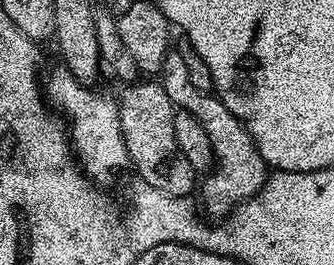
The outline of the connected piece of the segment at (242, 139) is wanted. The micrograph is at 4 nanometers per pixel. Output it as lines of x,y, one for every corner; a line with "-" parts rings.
177,50
166,53
162,63
160,83
164,86
164,94
168,94
168,98
174,103
175,109
192,114
192,118
196,118
196,122
204,126
204,134
208,134
208,142
212,142
214,163
212,170
205,173
206,181
203,184
201,181
200,184
203,204
201,207
203,209
206,207
214,218
225,217
227,213
261,190
268,175
268,165
264,162
264,158
260,158
240,118
236,118
236,114
232,114
232,110
228,110
217,95
201,92
196,90
196,86
192,86
192,82
188,79
188,69
184,66
184,58
180,58

